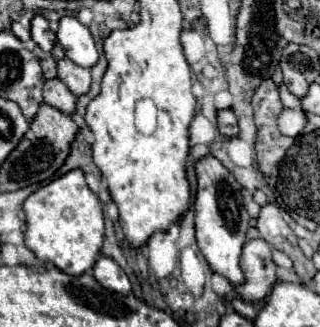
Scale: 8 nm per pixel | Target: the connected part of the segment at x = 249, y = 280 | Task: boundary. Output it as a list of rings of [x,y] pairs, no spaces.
[[[263,239],[247,241],[243,245],[241,267],[245,273],[245,283],[235,287],[235,291],[245,301],[263,301],[277,283],[277,265],[271,259],[271,245]]]

